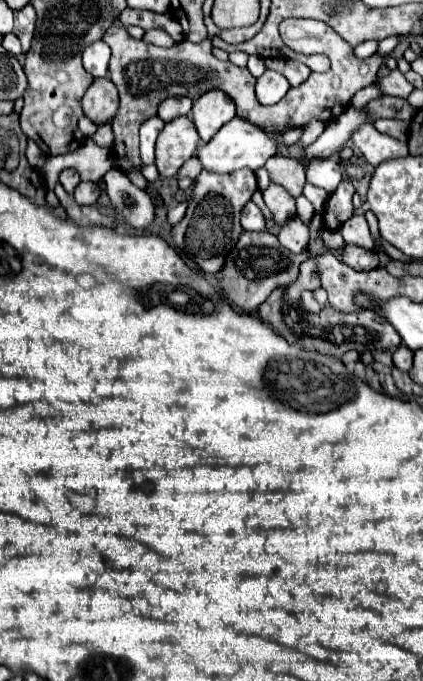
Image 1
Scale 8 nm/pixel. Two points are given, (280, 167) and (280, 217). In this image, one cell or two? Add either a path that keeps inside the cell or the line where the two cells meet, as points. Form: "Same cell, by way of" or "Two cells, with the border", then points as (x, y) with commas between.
Two cells, with the border (272, 182), (281, 185), (281, 187), (284, 187), (291, 194), (292, 198), (296, 198)

